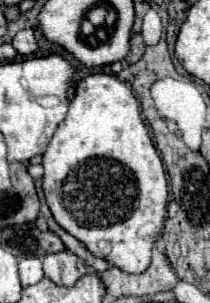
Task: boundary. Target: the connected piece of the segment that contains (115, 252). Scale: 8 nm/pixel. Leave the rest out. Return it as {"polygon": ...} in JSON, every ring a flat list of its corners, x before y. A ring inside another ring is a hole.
{"polygon":[[92,74,88,78,84,78,78,86,76,86,76,96,74,100,70,102,70,108,68,108,68,114,66,118,62,120,62,124,56,128,46,152,44,152,44,160,42,160,42,166,44,166,44,176,42,176,42,190,44,190,44,196,46,196,46,202,48,202,48,208,54,216,54,220,68,232,72,234,74,238,78,238,94,256,98,258,104,258,108,264,112,266,118,266,122,268,124,272,130,272,130,274,138,274,138,272,144,272,148,266,150,266,150,252,152,252,152,246,154,242,158,240,160,236,160,230,164,226,164,218,166,218,166,204,168,204,168,180,166,180,166,172,164,172,164,166,162,166,162,160,156,152,156,146,152,142,152,136,150,136,150,130,146,126,146,122,142,120,142,114,140,114,140,104,138,100,134,98,132,94,132,88,114,78,114,76,108,76,108,74]]}

